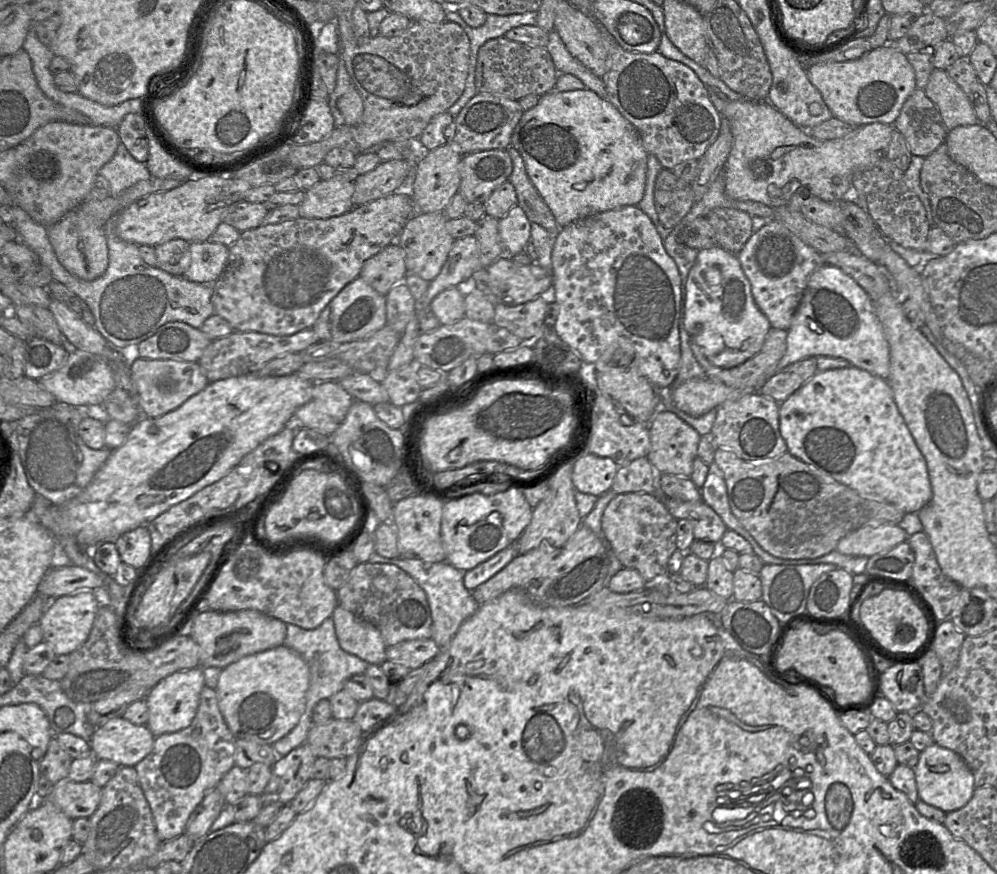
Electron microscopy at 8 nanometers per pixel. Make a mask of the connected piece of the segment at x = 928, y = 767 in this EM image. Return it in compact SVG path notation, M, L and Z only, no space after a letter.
M935 742L920 752L918 763L913 769L919 799L945 813L962 808L973 795L975 785L970 768L958 754Z

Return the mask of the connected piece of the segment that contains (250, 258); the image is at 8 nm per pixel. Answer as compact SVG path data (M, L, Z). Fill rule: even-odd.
M397 188L390 195L353 207L341 216L328 219L298 217L242 231L238 240L228 247L229 256L223 272L211 284L214 313L224 318L234 331L240 332L292 335L312 328L330 301L360 275L364 262L395 242L414 214L411 197Z

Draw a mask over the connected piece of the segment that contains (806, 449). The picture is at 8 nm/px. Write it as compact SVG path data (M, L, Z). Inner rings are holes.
M851 365L847 368L817 371L812 378L803 384L797 391L791 394L786 400L779 403L779 430L781 436L786 442L787 452L806 464L813 466L818 471L835 481L852 488L862 498L891 503L903 510L905 513L917 513L932 498L932 489L925 458L918 449L903 417L898 411L891 387L887 380L875 376L866 370Z

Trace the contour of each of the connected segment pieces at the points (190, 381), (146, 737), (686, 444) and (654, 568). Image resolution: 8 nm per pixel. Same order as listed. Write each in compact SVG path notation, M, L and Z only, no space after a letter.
M139 357L130 365L130 373L138 393L141 417L159 417L181 406L203 390L208 383L198 362Z
M123 717L95 728L90 738L96 759L110 760L120 767L134 767L153 749L155 736L146 725L135 725Z
M659 408L649 423L650 450L648 460L658 474L689 477L701 435L672 411Z
M622 493L616 495L607 505L605 508L603 515L602 515L602 521L601 521L602 530L605 534L605 537L610 543L611 549L614 551L617 558L620 560L620 562L623 564L623 567L625 568L633 568L636 569L641 576L644 578L644 580L647 583L655 583L657 580L664 580L667 575L673 575L668 574L667 571L667 565L668 561L671 557L671 555L677 550L676 545L676 529L677 529L677 520L670 514L668 511L664 500L659 498L657 494L653 493Z

